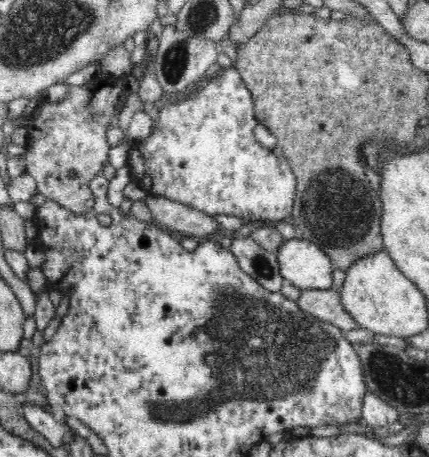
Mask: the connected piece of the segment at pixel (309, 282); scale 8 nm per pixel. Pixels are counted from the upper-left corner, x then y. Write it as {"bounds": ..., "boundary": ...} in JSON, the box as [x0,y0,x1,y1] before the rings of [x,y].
{"bounds":[276,240,333,290],"boundary":[[[283,240],[276,249],[281,276],[300,290],[333,286],[333,263],[325,251],[308,240]]]}

